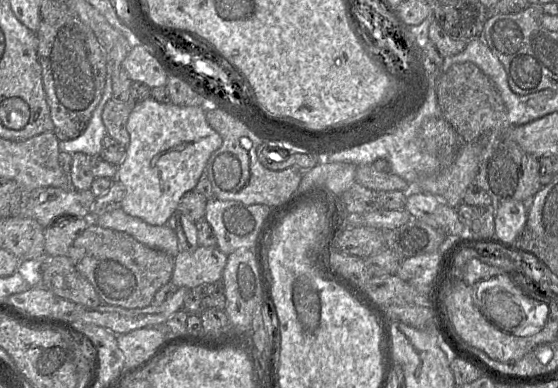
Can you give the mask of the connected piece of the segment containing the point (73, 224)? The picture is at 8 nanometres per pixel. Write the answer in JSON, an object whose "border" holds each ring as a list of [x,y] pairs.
{"border":[[[89,218],[59,219],[44,229],[45,254],[67,256],[73,241],[89,226]]]}

